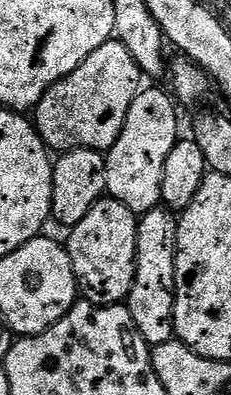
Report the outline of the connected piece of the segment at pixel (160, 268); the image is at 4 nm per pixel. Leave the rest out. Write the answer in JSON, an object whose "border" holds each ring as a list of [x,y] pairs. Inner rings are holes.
{"border":[[[165,208],[149,210],[138,219],[136,240],[136,272],[130,289],[130,315],[144,340],[151,348],[175,341],[174,277],[178,251],[178,218],[175,211]]]}

